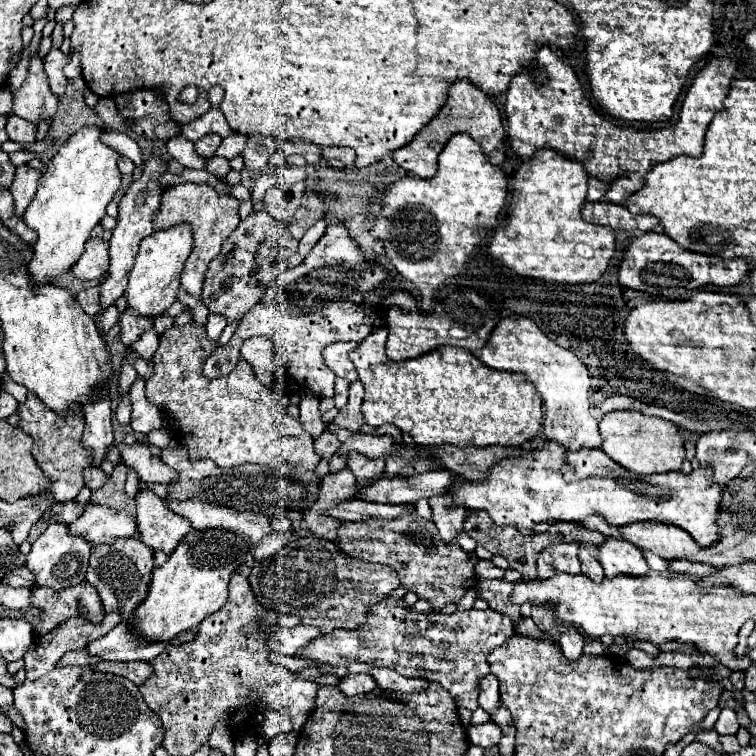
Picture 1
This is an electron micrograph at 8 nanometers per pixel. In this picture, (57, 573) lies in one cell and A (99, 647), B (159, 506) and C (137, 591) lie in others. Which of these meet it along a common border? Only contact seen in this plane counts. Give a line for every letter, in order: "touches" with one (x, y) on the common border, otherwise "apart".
A: apart
B: apart
C: touches (88, 562)

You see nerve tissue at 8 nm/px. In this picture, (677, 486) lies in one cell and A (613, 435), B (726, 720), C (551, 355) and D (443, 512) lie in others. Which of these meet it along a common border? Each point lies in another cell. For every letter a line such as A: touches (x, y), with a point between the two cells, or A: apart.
A: touches (634, 471)
B: apart
C: touches (572, 449)
D: touches (456, 503)

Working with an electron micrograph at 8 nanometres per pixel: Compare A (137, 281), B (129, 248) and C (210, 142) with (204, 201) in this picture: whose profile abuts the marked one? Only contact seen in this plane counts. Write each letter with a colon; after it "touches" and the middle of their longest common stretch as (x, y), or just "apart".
A: touches (191, 248)
B: touches (156, 209)
C: apart

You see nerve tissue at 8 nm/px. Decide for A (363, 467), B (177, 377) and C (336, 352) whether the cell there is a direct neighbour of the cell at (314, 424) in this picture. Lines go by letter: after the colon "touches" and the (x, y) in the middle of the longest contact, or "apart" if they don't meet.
A: apart
B: touches (305, 430)
C: apart

